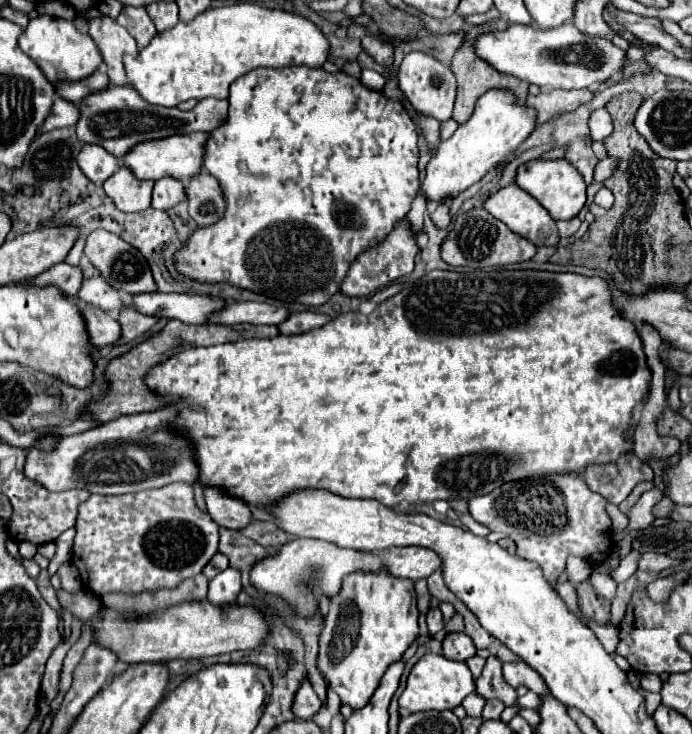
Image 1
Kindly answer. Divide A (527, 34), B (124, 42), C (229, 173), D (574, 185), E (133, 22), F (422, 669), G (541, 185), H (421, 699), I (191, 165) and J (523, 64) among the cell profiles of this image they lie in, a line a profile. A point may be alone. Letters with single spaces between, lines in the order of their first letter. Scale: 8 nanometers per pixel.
A J
B
C
D G
E
F H
I

